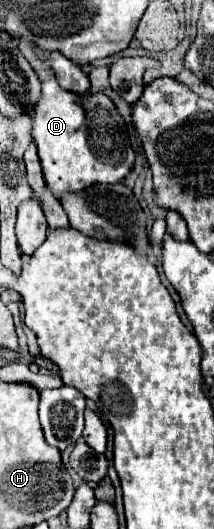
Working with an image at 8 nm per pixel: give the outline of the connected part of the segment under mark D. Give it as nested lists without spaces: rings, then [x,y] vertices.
[[[51,76],[43,82],[41,100],[33,114],[33,140],[39,148],[43,178],[55,200],[93,184],[119,184],[135,164],[127,126],[105,94],[71,94]]]

